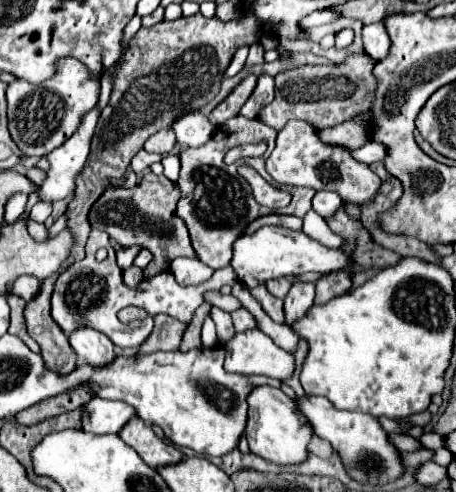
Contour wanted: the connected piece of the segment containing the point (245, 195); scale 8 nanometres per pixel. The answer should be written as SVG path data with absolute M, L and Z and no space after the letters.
M241 114L233 116L225 124L221 124L215 132L215 136L199 146L199 148L183 148L179 154L181 160L181 174L177 180L177 186L181 190L181 200L177 204L177 216L187 224L193 250L201 262L205 262L211 268L223 268L229 266L231 252L233 252L233 240L237 240L245 226L255 220L257 216L281 212L281 214L295 214L305 216L311 210L311 198L315 194L313 188L306 187L282 187L292 195L291 206L281 210L271 210L255 202L249 184L237 174L237 164L227 166L223 162L225 150L231 150L237 144L257 144L261 140L267 140L267 152L273 150L277 138L277 130L265 126L259 118L245 118Z

